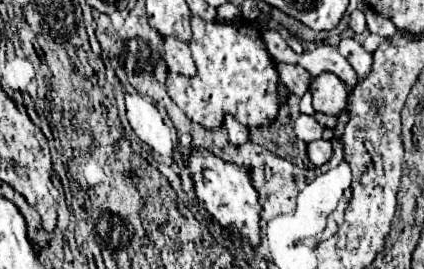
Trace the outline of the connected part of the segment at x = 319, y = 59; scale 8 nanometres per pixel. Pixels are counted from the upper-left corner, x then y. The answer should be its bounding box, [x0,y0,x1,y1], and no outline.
[297,44,357,90]

